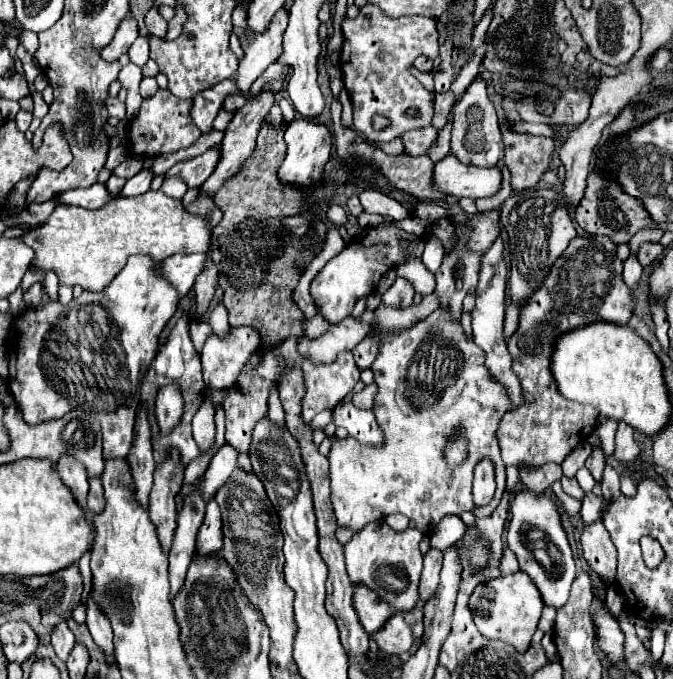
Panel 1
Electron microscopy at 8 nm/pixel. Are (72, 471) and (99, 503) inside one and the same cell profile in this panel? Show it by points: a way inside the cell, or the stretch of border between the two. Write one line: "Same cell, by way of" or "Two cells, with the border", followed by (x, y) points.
Two cells, with the border (88, 513), (87, 496), (89, 493), (89, 478)

